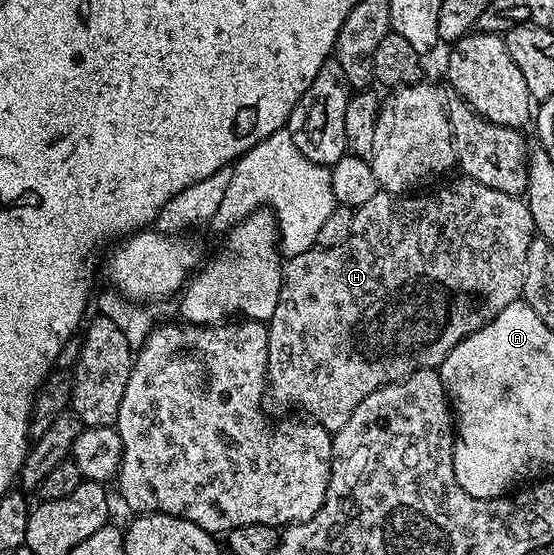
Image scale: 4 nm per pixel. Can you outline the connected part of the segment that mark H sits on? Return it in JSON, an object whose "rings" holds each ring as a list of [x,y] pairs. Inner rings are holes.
{"rings":[[[459,177],[453,183],[437,189],[433,195],[428,193],[409,193],[392,195],[388,191],[377,190],[366,205],[355,208],[354,229],[342,245],[322,247],[299,253],[283,264],[284,283],[280,286],[278,305],[272,318],[267,320],[268,329],[268,385],[267,394],[282,406],[301,407],[307,418],[313,423],[320,423],[326,430],[336,432],[350,421],[350,413],[358,404],[370,397],[378,388],[410,377],[423,367],[439,368],[444,358],[470,333],[482,329],[495,315],[502,313],[506,305],[517,302],[524,294],[524,270],[526,269],[526,249],[536,235],[534,217],[530,217],[527,202],[519,195],[507,195],[498,189],[490,189],[478,181]]]}

